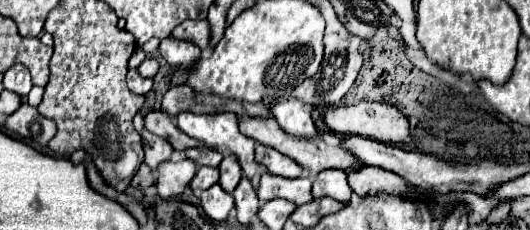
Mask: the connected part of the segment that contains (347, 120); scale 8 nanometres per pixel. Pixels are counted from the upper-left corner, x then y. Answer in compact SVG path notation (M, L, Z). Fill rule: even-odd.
M384 103L338 105L324 113L324 121L340 135L362 135L394 145L410 141L408 119L396 107Z

